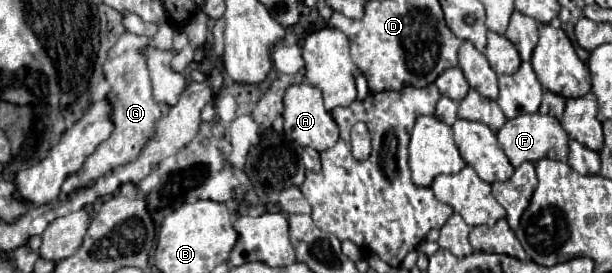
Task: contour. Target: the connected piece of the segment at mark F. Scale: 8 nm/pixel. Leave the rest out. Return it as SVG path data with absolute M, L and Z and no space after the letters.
M521 114L517 118L511 118L503 124L503 128L497 132L497 140L503 148L503 152L507 154L509 162L517 168L523 162L537 162L539 158L553 158L553 160L567 160L567 152L569 152L569 136L563 130L563 126L559 124L557 118L547 116L547 114Z

